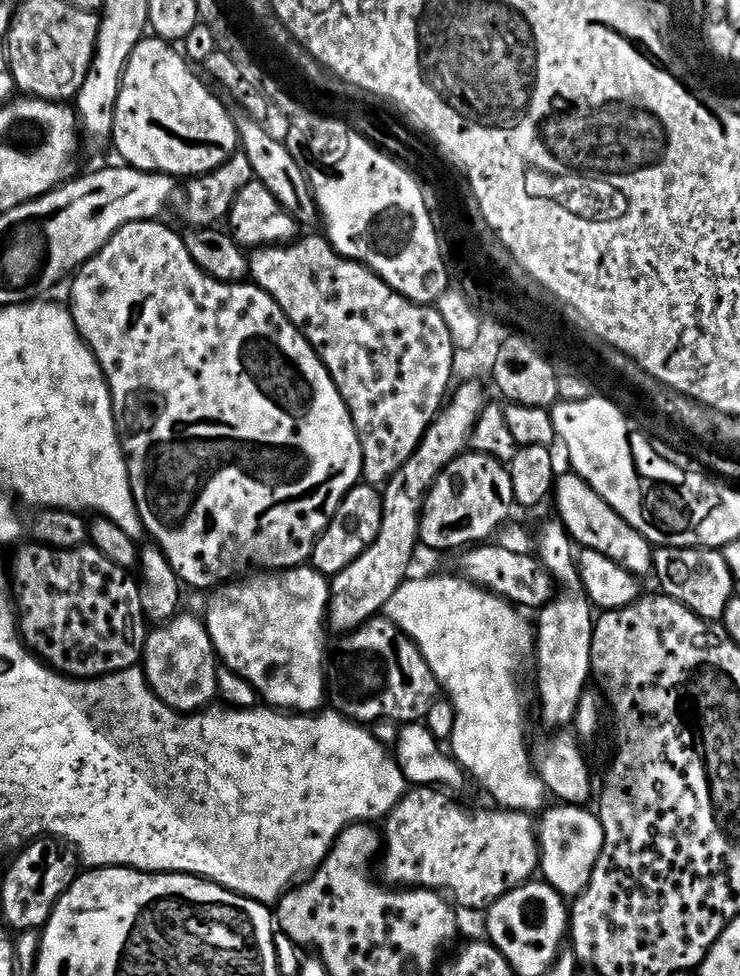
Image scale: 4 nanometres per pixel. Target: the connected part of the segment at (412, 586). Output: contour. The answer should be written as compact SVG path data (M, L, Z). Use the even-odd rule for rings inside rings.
M432 576L429 580L415 580L409 578L390 598L390 602L385 606L383 615L394 621L415 644L419 644L430 670L434 670L436 679L440 682L440 687L446 693L447 699L451 700L456 711L455 732L450 741L450 752L453 757L464 756L465 765L473 764L469 767L469 775L472 775L480 782L481 786L497 800L499 807L504 810L528 810L536 800L536 788L541 787L540 777L534 771L534 764L524 760L528 756L528 744L524 741L524 692L520 689L520 671L524 668L524 656L531 657L536 651L537 633L532 632L532 624L527 620L525 613L511 604L508 600L503 600L501 596L495 596L492 592L487 592L485 588L480 588L471 579L463 580L460 576Z

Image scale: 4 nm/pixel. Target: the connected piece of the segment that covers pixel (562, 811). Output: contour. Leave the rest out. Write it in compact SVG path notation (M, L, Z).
M563 802L555 805L538 820L538 839L540 841L540 867L543 883L549 884L554 891L565 898L581 896L594 874L594 866L598 866L598 858L602 854L604 845L603 826L599 815L595 811L587 812L587 807L579 804L565 804Z

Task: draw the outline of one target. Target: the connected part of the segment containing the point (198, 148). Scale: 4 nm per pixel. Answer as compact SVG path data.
M145 38L134 54L130 54L130 62L122 78L122 90L118 94L111 143L116 144L116 152L127 167L143 172L164 172L173 178L199 178L232 157L241 143L241 133L236 130L227 106L211 92L213 89L203 79L200 81L196 77L197 69L174 49L167 40Z

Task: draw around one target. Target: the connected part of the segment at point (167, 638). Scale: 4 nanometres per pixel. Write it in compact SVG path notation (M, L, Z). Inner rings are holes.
M177 614L173 620L149 631L144 640L142 667L144 676L161 702L175 712L195 714L207 709L215 701L212 699L220 688L221 669L218 667L216 647L208 633L207 624L199 615L184 615Z

